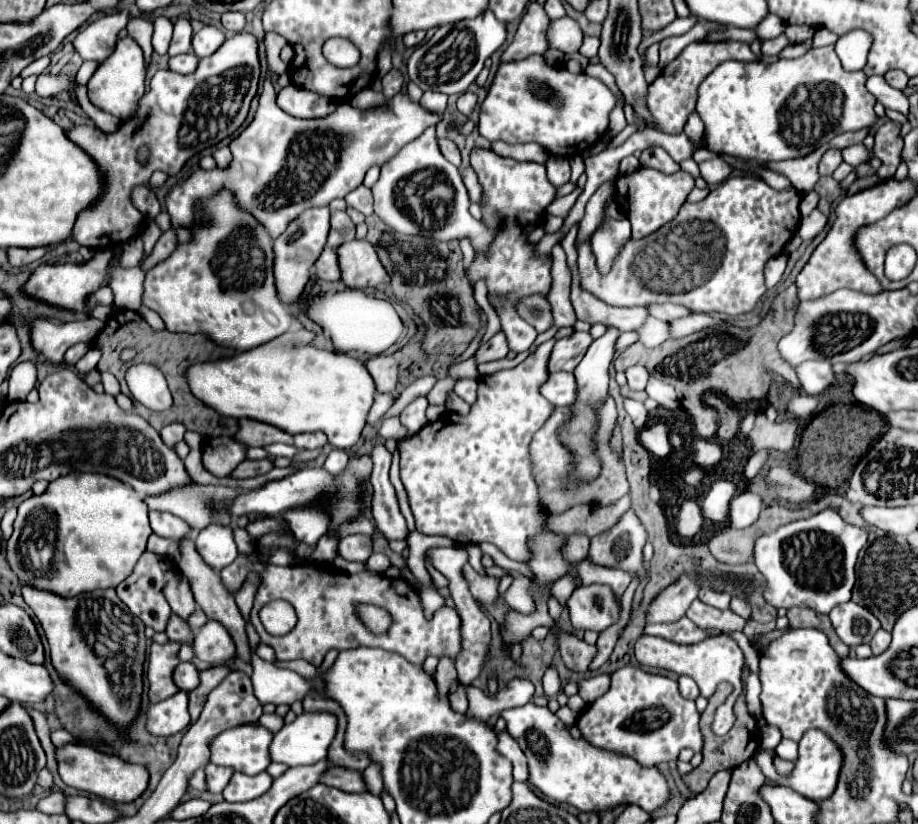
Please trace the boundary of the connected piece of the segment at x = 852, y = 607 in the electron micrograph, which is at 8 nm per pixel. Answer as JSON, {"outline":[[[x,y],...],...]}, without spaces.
{"outline":[[[853,601],[835,607],[829,613],[829,619],[831,619],[833,629],[839,635],[839,639],[849,647],[871,643],[873,635],[881,627],[879,621],[875,619],[875,615],[871,615],[865,607],[855,605]]]}

